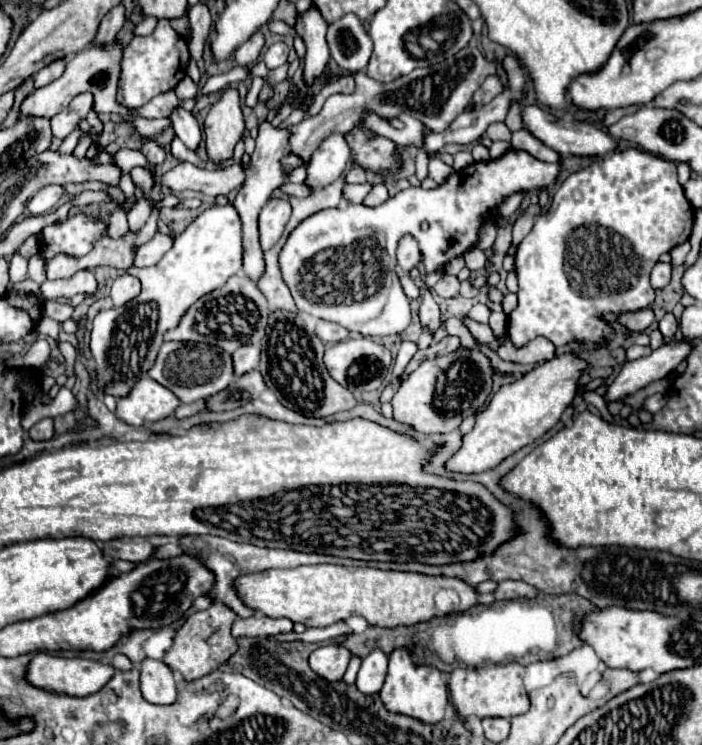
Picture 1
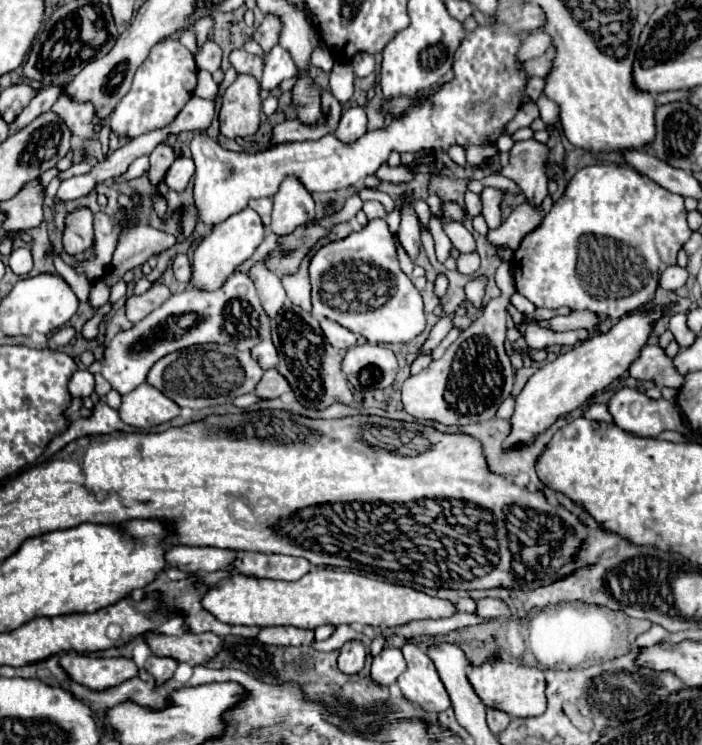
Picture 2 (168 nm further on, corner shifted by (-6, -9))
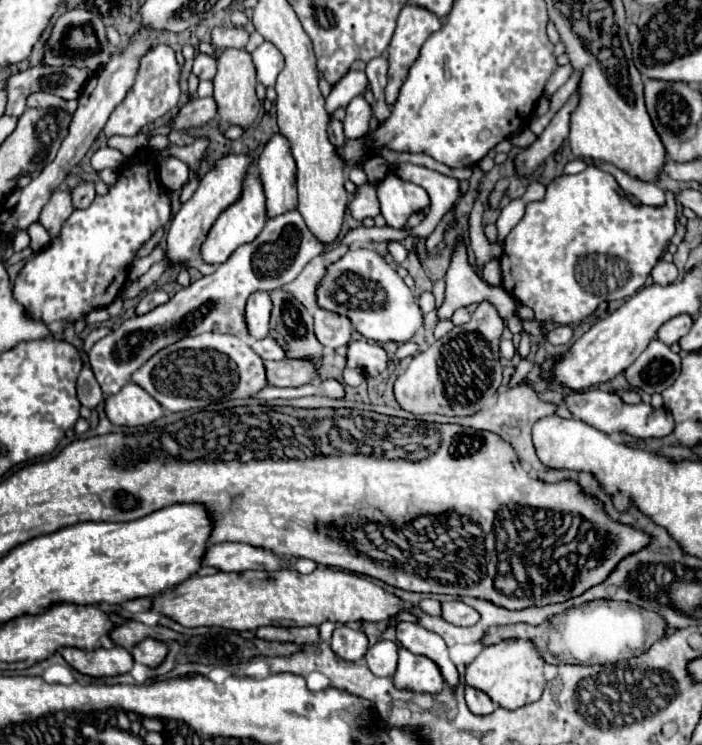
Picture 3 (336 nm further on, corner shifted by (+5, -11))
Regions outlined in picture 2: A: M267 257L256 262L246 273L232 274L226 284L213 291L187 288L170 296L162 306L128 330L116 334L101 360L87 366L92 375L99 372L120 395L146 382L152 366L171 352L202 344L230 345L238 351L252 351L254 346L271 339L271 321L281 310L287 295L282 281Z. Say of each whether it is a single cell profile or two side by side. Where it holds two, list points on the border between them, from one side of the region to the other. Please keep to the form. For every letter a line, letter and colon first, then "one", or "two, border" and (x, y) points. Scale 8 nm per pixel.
A: two, border (246, 273), (253, 283), (258, 301), (272, 319)

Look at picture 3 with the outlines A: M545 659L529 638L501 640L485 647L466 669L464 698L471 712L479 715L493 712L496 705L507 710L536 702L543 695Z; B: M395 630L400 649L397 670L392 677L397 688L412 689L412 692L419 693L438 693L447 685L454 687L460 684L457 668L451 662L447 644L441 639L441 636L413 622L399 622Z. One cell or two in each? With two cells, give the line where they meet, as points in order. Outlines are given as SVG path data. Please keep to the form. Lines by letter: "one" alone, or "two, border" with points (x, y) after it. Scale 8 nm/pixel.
A: two, border (466, 685), (480, 688), (496, 704)
B: two, border (400, 647), (406, 647), (414, 653), (430, 657), (436, 663), (447, 684)

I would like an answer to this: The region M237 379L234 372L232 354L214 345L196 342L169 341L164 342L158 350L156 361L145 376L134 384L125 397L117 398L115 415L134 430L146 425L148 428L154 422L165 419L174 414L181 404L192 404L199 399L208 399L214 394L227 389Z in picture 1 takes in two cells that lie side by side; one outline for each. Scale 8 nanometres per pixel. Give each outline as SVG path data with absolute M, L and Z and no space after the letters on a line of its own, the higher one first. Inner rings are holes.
M182 341L164 342L146 375L170 389L181 404L192 404L199 399L213 397L237 379L231 353L206 343Z
M145 375L134 384L125 397L117 398L115 415L134 430L174 414L181 401L157 381Z

